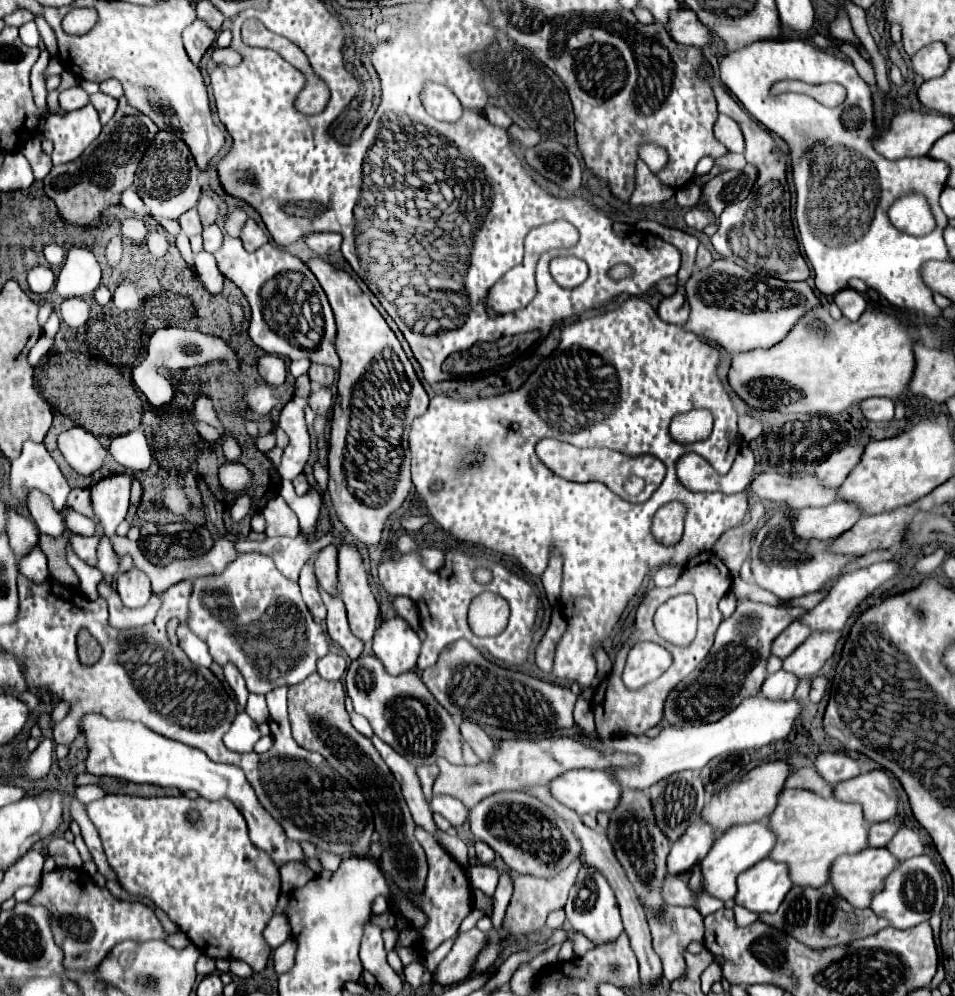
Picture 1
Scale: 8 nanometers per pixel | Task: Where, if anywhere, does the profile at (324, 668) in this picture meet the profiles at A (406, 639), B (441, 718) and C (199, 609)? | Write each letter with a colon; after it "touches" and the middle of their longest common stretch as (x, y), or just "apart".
A: apart
B: touches (345, 671)
C: touches (320, 657)

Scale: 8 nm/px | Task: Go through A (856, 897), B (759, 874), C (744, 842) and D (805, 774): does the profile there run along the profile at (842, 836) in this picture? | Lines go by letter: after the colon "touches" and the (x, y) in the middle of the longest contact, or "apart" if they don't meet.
A: touches (838, 858)
B: touches (786, 865)
C: touches (775, 832)
D: touches (811, 790)

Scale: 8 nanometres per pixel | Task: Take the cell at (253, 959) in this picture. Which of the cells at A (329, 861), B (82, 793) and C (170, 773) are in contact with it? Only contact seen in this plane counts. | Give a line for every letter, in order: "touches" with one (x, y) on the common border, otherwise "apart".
A: apart
B: touches (96, 799)
C: touches (246, 825)

